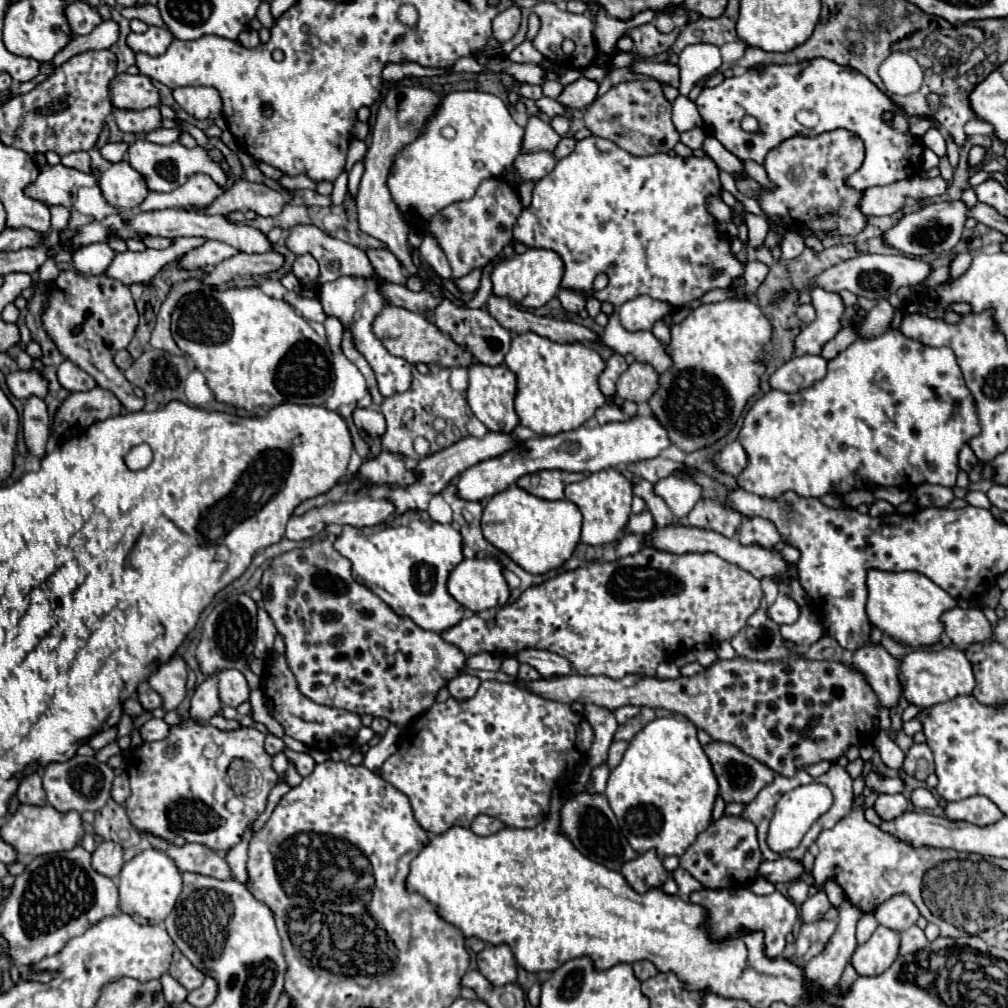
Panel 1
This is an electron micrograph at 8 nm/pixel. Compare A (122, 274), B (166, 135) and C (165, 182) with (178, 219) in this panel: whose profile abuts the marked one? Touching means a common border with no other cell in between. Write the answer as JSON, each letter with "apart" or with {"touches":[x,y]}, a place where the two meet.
{"A":{"touches":[190,236]},"B":"apart","C":"apart"}

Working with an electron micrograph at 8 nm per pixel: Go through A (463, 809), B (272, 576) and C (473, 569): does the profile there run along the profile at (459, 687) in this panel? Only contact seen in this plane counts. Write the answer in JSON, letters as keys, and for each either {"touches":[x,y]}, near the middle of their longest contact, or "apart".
{"A":{"touches":[469,697]},"B":{"touches":[451,678]},"C":"apart"}

